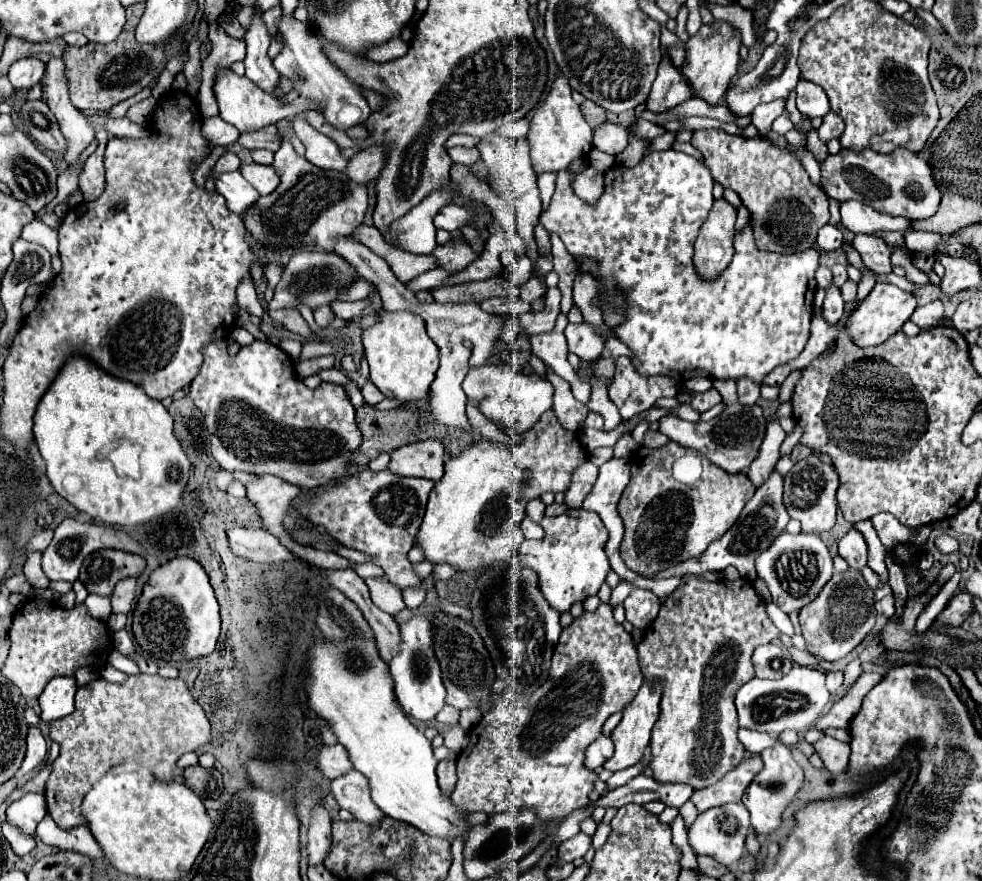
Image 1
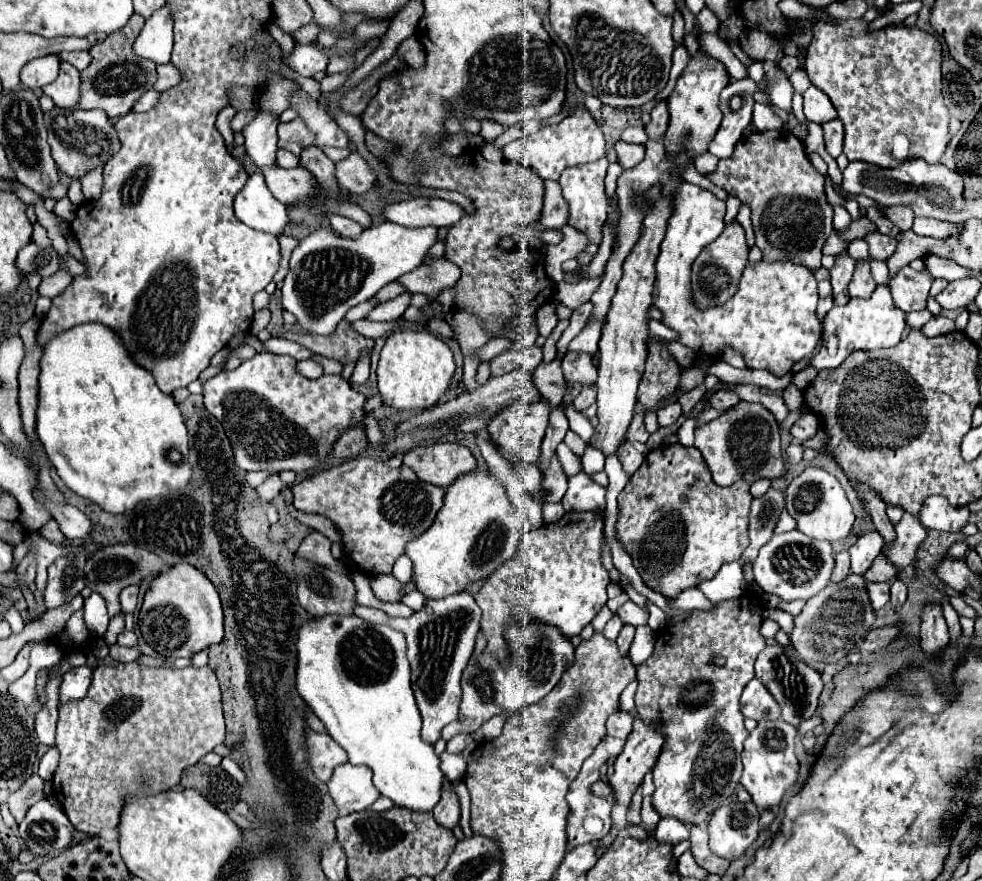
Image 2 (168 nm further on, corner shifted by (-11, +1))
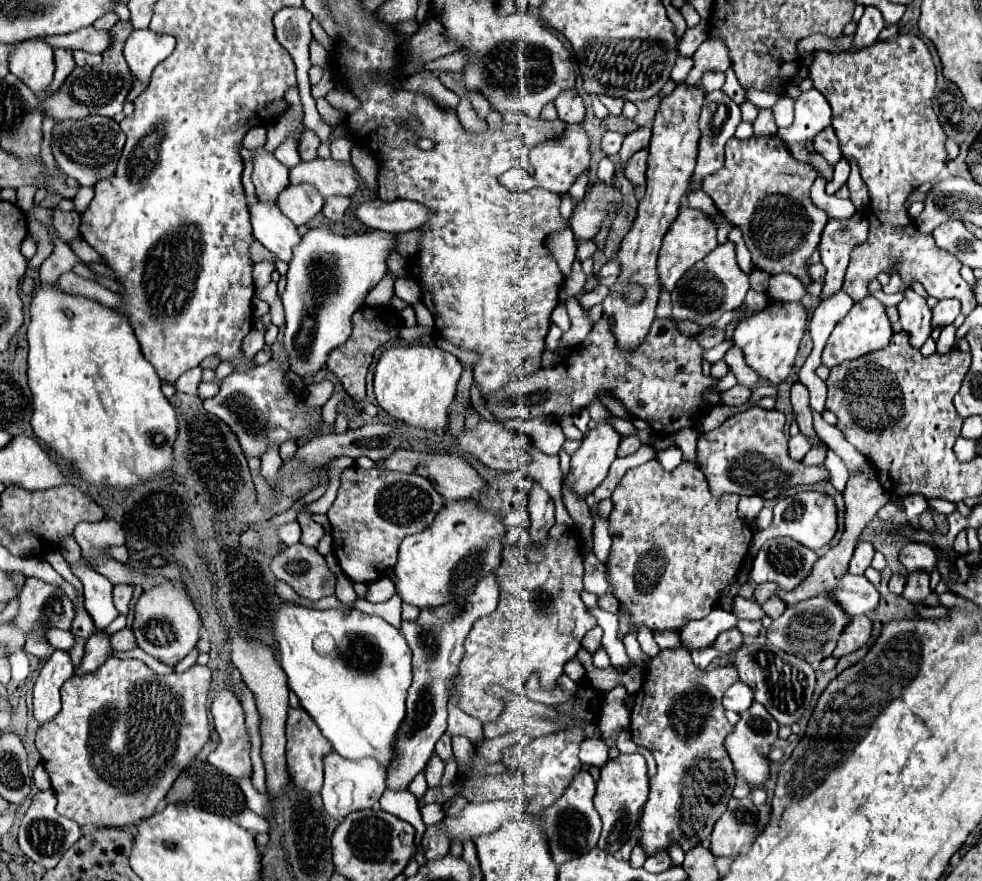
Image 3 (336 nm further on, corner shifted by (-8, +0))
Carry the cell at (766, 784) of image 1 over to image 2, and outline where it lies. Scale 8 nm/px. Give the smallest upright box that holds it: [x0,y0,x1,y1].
[741,721,799,809]

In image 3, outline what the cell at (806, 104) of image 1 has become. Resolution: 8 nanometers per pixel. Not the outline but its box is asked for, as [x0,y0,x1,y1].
[778,90,832,142]

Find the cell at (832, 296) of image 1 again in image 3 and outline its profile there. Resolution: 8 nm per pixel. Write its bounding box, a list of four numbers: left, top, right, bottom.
[818,214,868,300]

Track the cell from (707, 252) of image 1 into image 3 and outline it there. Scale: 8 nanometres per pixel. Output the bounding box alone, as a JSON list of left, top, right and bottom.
[672,242,750,328]

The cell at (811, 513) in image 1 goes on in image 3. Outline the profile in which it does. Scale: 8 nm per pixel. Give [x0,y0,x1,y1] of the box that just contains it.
[756,492,836,550]

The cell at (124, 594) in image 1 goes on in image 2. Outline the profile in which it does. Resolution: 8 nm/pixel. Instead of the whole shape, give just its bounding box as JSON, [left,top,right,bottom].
[121,585,139,613]

